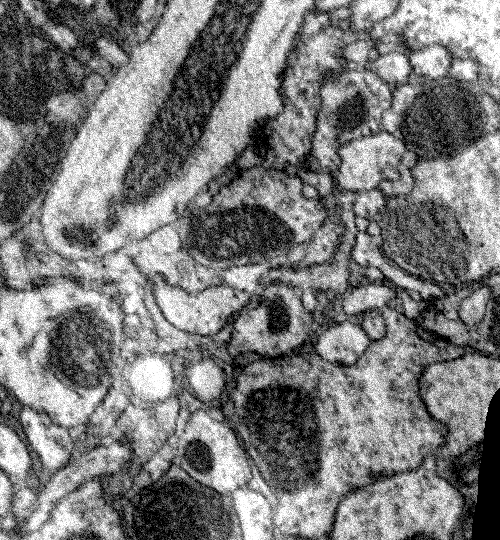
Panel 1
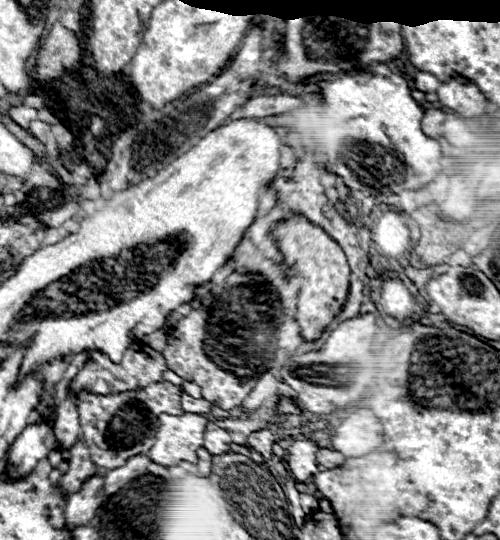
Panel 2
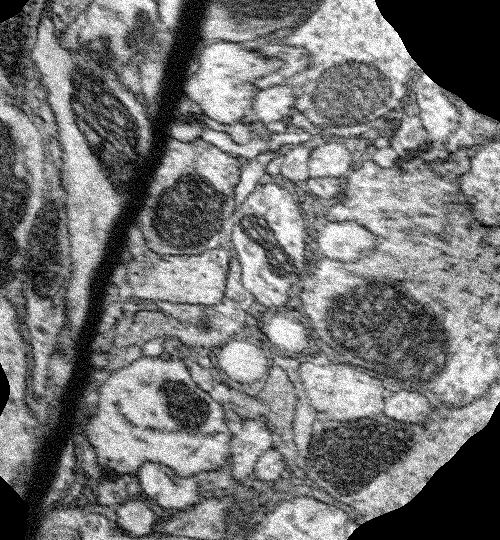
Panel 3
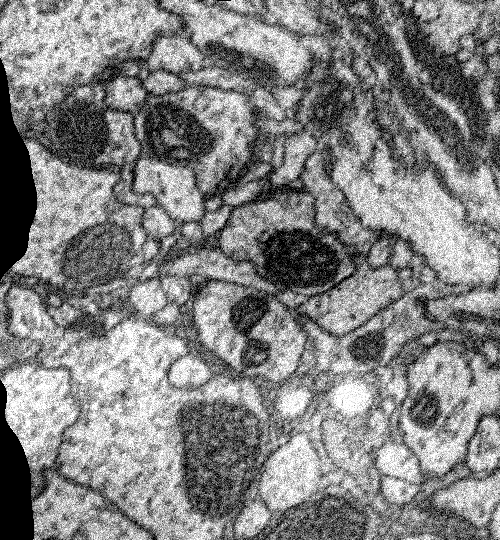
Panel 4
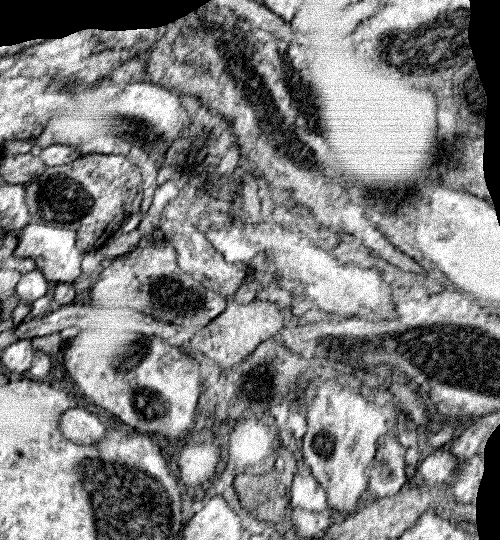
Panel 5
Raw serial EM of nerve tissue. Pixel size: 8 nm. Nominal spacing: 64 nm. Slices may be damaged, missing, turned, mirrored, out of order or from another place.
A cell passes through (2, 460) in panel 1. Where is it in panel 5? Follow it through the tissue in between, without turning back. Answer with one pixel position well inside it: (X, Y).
(439, 468)

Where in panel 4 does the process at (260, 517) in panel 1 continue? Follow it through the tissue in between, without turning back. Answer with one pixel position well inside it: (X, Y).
(255, 517)

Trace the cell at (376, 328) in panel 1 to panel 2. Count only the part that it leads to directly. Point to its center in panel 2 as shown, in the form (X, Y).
(330, 459)

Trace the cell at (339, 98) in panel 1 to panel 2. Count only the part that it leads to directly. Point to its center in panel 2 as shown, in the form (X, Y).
(119, 427)

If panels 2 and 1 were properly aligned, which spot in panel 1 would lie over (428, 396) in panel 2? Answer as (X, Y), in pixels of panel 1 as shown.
(304, 405)

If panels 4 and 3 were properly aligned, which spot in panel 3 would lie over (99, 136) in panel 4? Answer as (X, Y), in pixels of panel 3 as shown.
(248, 0)

